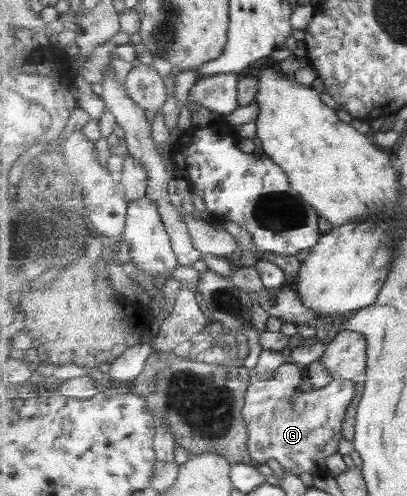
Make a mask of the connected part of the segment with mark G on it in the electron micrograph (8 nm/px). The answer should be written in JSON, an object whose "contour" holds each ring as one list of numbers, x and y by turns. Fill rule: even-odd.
{"contour":[[285,362,275,374,273,379,253,379,246,393,246,407,244,418,246,429,250,435,247,442,250,456,257,464,267,463,275,459,285,471,299,473,309,472,313,476,327,475,327,460,337,453,339,443,343,439,343,421,349,403,355,397,355,381,347,379,333,379,323,388,304,392,298,390,299,383,303,381,303,366,297,363]]}

